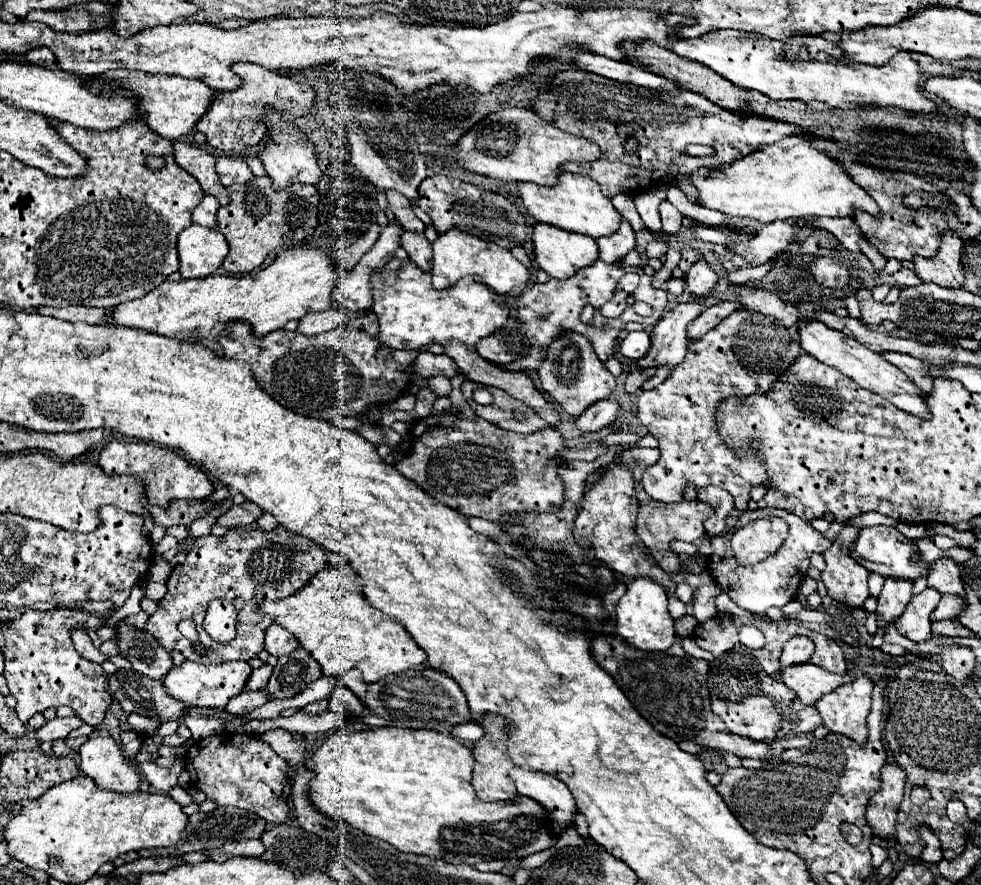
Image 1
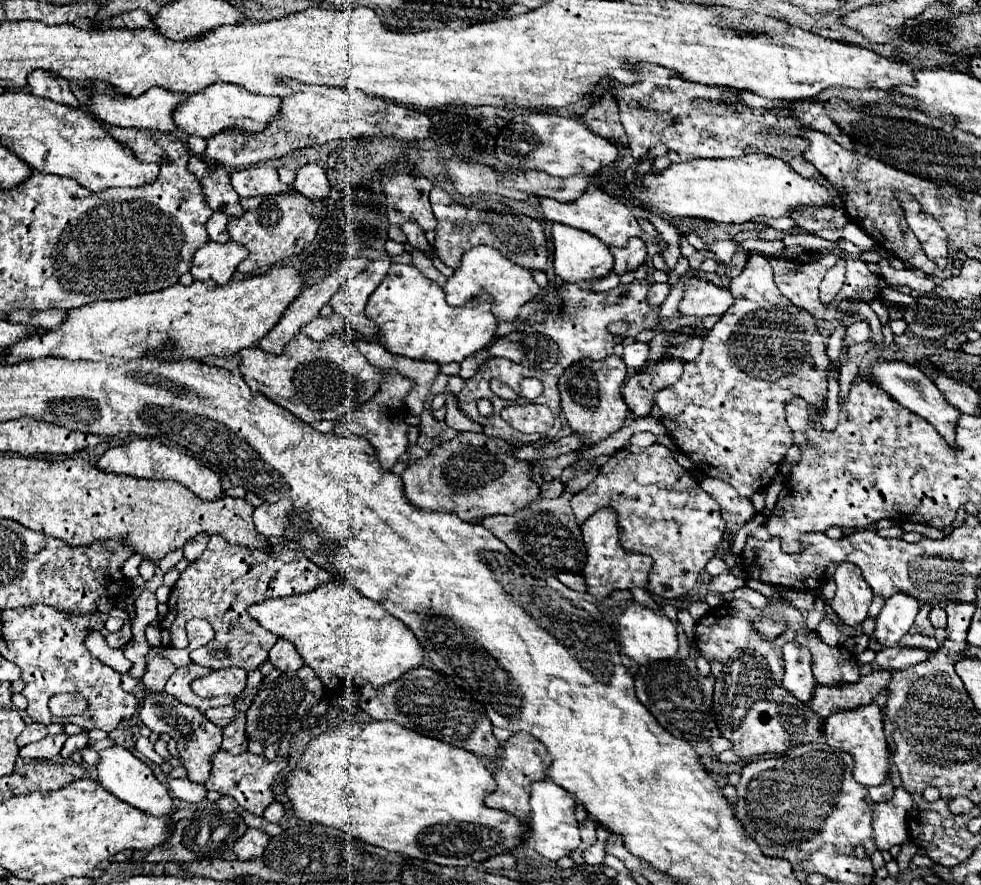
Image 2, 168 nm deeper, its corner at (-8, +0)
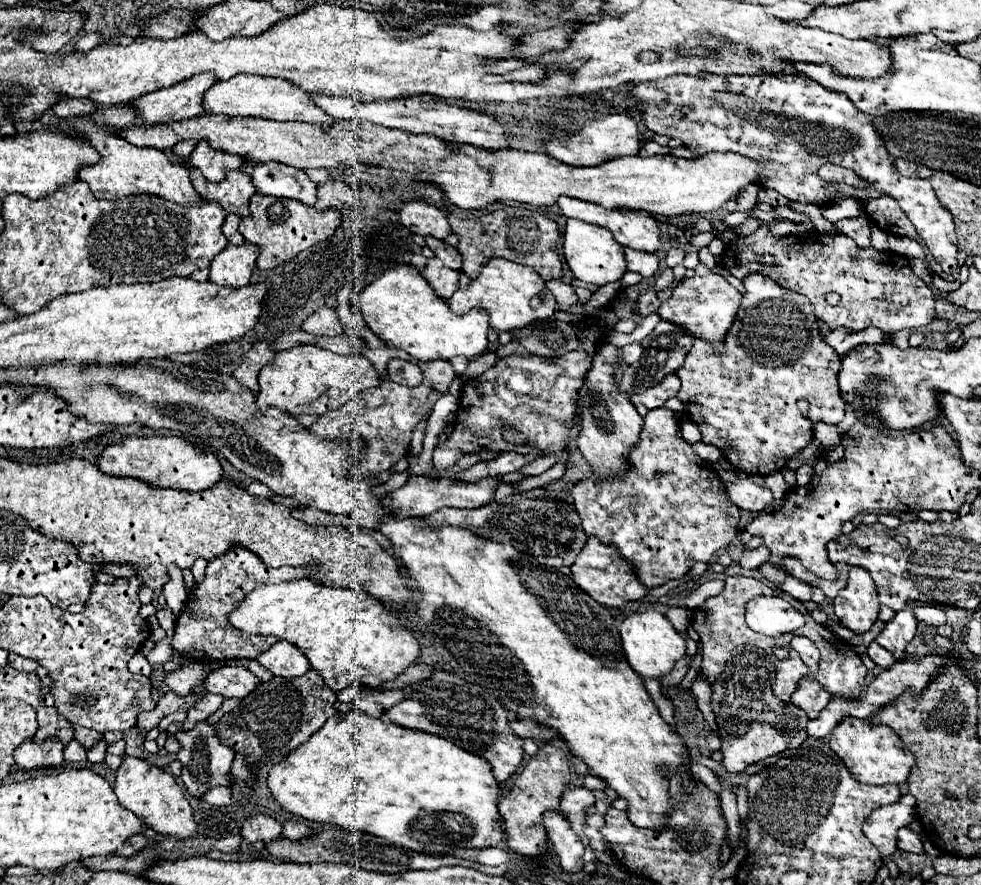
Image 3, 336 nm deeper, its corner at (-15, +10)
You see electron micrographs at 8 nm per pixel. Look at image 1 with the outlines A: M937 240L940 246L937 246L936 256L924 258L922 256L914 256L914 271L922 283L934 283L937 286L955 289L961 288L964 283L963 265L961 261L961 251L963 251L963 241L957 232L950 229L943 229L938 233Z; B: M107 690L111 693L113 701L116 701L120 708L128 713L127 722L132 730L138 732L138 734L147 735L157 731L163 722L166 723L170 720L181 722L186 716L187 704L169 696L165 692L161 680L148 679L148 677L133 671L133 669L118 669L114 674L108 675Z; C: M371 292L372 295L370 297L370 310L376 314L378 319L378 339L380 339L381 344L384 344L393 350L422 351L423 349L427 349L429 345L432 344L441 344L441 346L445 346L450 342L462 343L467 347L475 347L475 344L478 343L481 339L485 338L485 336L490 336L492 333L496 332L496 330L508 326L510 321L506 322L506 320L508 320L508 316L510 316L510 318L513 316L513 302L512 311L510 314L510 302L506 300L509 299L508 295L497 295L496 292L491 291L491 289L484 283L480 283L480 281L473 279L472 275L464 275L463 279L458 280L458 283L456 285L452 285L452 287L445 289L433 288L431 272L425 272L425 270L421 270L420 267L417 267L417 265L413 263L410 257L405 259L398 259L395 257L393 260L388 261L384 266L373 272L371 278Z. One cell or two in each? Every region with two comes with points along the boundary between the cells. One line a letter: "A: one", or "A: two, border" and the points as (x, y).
A: one
B: two, border (128, 715), (134, 711), (149, 717), (154, 716), (162, 722)
C: one

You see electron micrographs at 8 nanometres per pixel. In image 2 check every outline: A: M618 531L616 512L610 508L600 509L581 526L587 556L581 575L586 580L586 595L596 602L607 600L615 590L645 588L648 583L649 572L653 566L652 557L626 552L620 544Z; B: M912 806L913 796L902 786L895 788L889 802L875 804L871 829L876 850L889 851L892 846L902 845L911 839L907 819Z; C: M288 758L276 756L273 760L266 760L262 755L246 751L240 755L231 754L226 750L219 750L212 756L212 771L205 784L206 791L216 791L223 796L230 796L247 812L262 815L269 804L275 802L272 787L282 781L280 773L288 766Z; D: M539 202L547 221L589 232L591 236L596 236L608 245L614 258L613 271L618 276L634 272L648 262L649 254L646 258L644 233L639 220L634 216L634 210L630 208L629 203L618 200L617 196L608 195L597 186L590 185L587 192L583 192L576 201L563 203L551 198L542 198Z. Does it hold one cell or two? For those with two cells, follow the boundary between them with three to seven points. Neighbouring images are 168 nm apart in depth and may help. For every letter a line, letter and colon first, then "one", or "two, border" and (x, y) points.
A: one
B: one
C: one
D: two, border (643, 238), (634, 236), (626, 245), (610, 247)

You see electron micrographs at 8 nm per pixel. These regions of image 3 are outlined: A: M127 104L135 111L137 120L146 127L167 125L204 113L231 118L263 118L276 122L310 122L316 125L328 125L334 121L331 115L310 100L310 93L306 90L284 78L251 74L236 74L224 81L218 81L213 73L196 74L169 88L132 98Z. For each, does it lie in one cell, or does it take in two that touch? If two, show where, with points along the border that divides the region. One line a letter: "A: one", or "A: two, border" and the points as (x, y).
A: two, border (218, 81), (201, 98), (200, 105), (204, 112)

